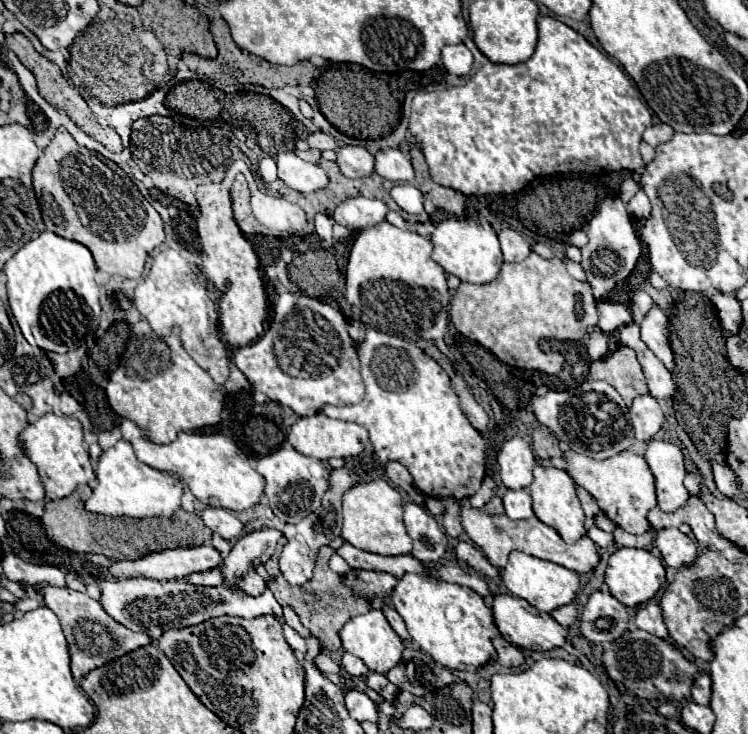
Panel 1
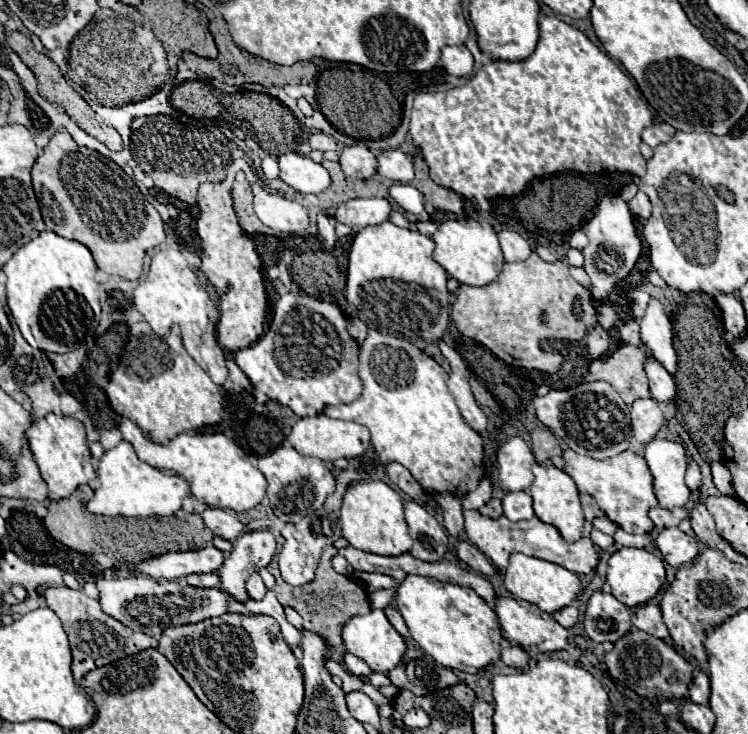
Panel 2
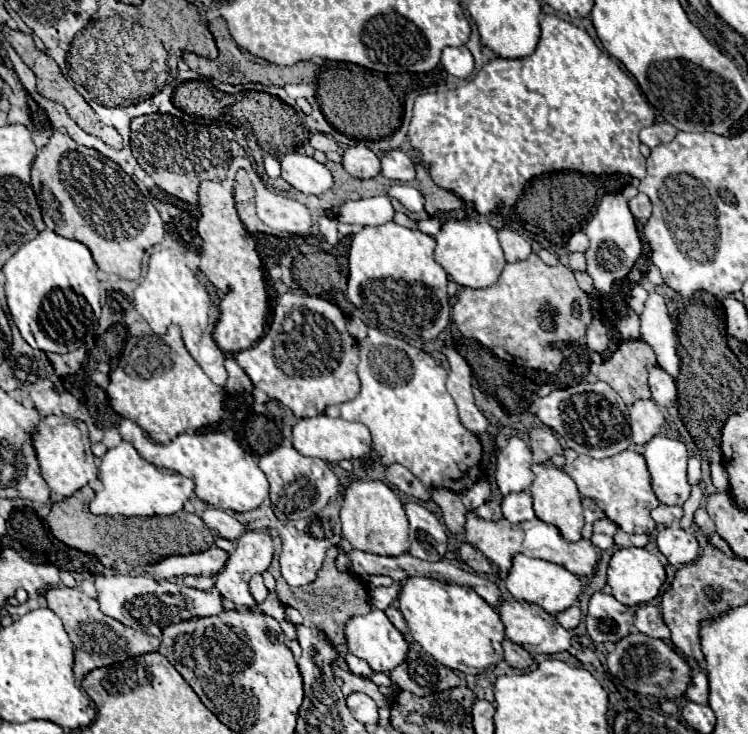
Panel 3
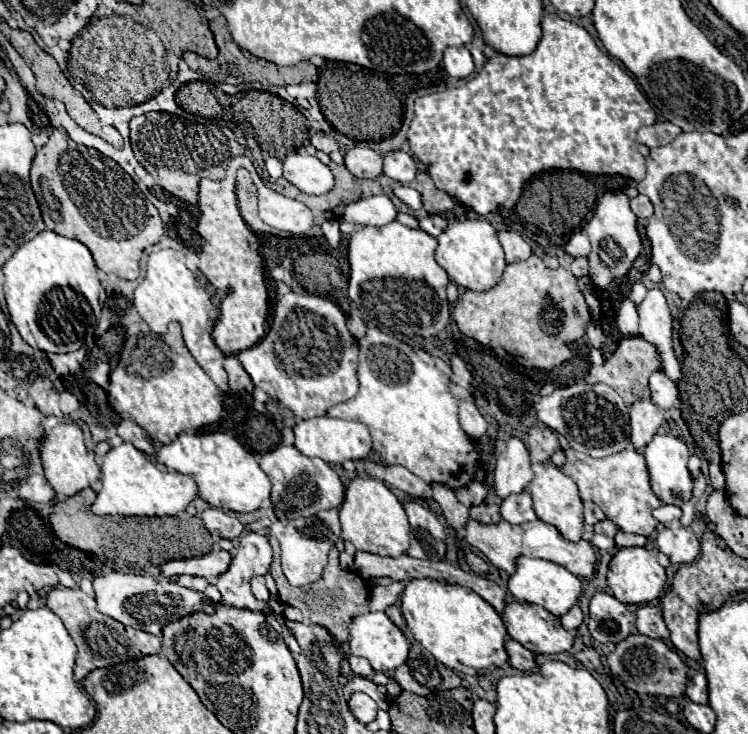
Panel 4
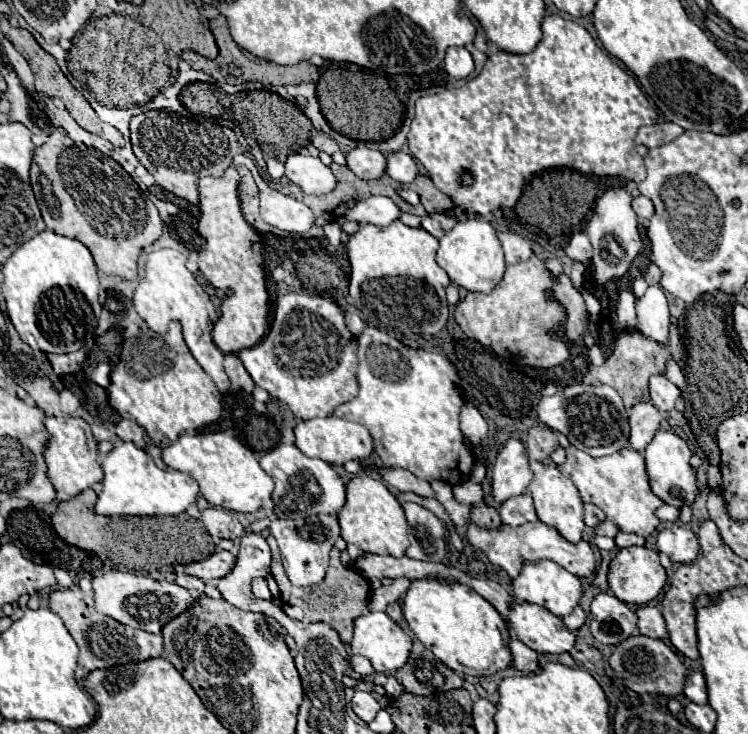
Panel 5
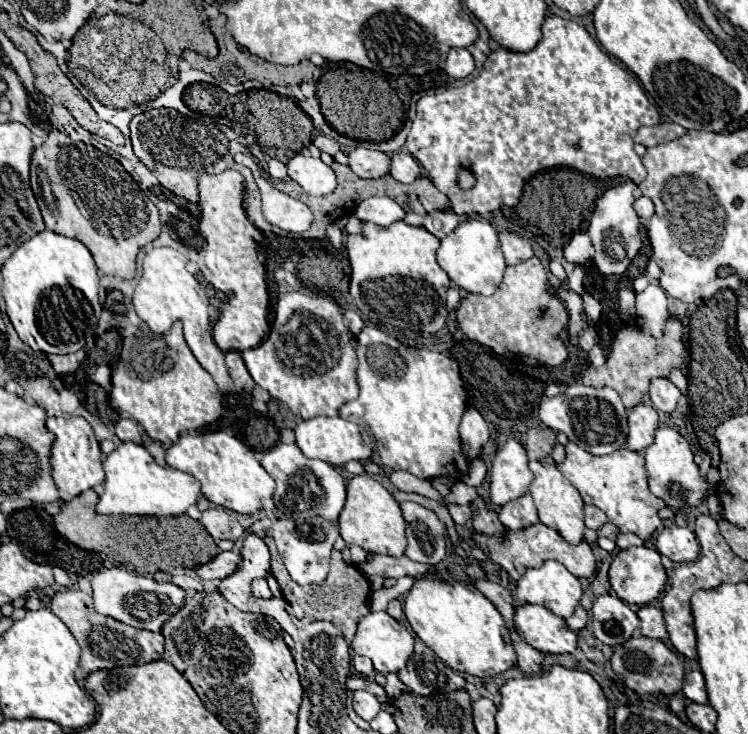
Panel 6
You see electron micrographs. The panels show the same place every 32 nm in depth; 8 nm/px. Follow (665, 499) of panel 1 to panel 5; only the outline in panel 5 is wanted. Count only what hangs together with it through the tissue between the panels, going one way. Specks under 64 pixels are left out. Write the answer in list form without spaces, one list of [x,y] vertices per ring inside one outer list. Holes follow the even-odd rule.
[[[666,430],[656,432],[654,440],[646,446],[644,458],[646,458],[648,476],[650,476],[650,488],[662,502],[682,508],[684,504],[692,504],[698,498],[696,470],[690,466],[690,456],[692,452],[688,444],[682,438],[678,438],[674,432],[666,432]]]

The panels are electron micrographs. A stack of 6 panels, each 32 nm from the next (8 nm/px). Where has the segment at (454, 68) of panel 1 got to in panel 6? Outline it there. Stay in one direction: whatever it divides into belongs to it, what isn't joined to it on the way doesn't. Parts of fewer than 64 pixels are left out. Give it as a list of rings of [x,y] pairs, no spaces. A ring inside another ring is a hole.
[[[452,48],[446,58],[446,72],[452,78],[468,78],[474,72],[474,58],[466,48]]]

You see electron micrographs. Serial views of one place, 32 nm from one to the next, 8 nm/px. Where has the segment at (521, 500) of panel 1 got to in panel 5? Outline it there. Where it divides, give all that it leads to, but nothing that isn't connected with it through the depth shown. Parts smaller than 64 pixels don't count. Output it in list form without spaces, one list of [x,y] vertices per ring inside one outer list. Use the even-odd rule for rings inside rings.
[[[528,492],[508,498],[500,506],[500,516],[502,516],[502,522],[510,524],[510,526],[520,526],[520,524],[538,520],[534,504],[532,504],[532,496]]]

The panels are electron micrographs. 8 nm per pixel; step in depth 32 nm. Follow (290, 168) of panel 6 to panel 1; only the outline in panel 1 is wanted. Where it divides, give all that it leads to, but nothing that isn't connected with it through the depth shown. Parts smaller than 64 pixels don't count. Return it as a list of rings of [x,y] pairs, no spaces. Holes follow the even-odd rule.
[[[282,152],[276,156],[278,164],[278,178],[290,186],[292,190],[298,190],[302,194],[316,192],[328,184],[326,172],[310,162],[304,162],[294,152]]]

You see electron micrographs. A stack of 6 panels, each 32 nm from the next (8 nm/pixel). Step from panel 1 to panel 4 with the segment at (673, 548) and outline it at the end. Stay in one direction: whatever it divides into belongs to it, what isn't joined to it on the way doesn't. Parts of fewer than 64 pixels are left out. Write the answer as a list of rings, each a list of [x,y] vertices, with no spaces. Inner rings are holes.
[[[666,526],[656,536],[658,550],[668,556],[670,564],[688,564],[694,562],[700,554],[700,542],[690,528],[684,526]]]

